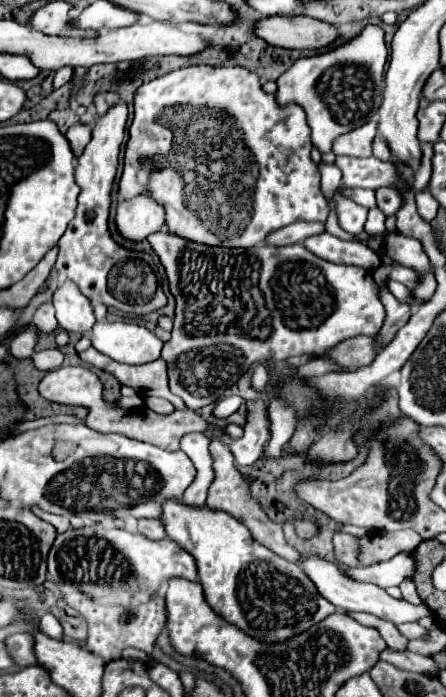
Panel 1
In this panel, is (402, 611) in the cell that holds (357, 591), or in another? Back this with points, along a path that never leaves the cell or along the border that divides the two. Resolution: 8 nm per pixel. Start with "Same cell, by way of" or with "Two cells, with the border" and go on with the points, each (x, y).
Same cell, by way of (380, 597)

